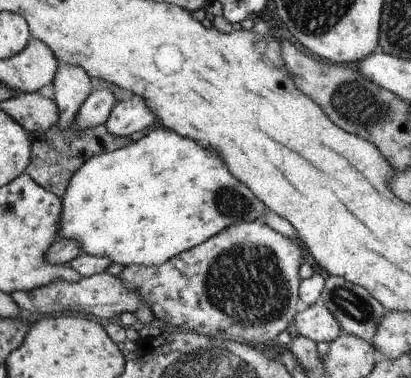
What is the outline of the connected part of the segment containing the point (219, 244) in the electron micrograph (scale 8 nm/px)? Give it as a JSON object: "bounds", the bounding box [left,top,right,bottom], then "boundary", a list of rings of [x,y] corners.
{"bounds":[116,222,303,347],"boundary":[[[264,222],[228,226],[206,242],[186,250],[156,267],[126,266],[116,278],[134,290],[153,309],[155,318],[188,332],[214,339],[228,338],[252,347],[263,347],[277,340],[296,317],[299,301],[299,269],[303,264],[300,243],[269,228]]]}

